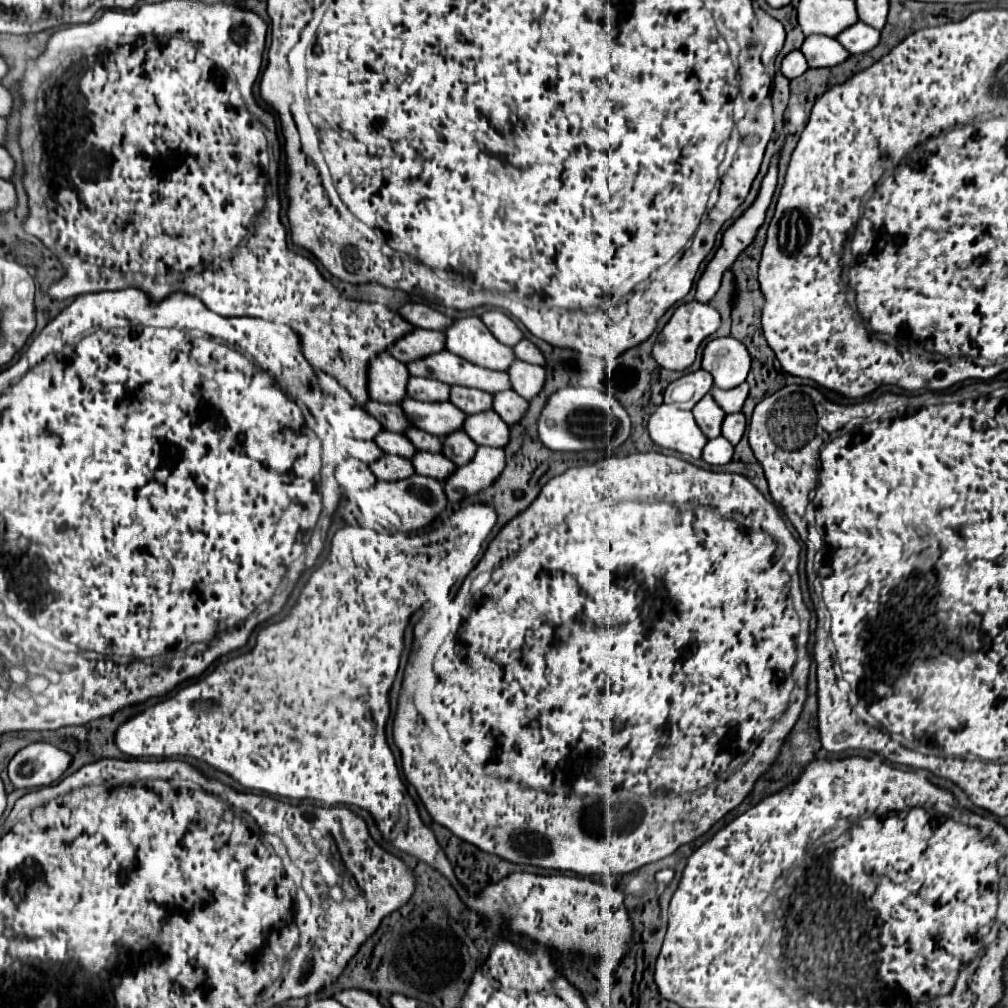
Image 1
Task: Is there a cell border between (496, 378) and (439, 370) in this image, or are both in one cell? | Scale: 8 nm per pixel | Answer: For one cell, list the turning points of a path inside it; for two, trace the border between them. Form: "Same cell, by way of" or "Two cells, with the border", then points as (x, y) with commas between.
Same cell, by way of (456, 374)

